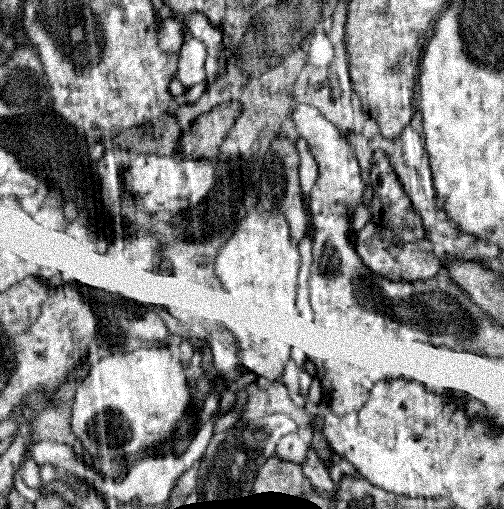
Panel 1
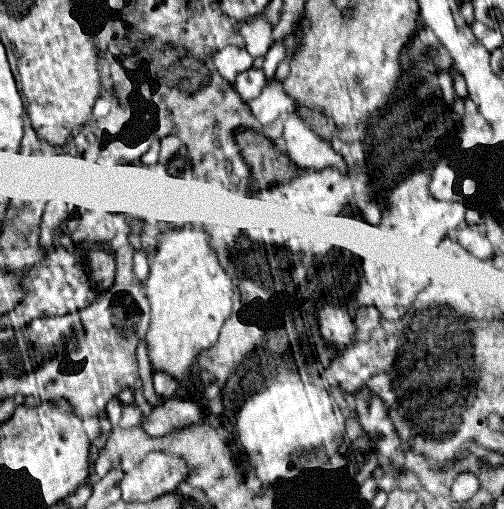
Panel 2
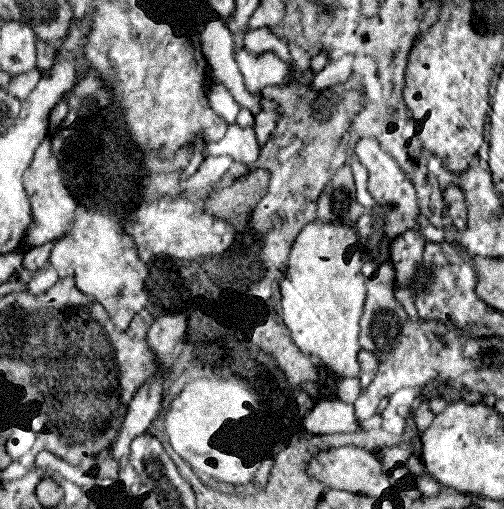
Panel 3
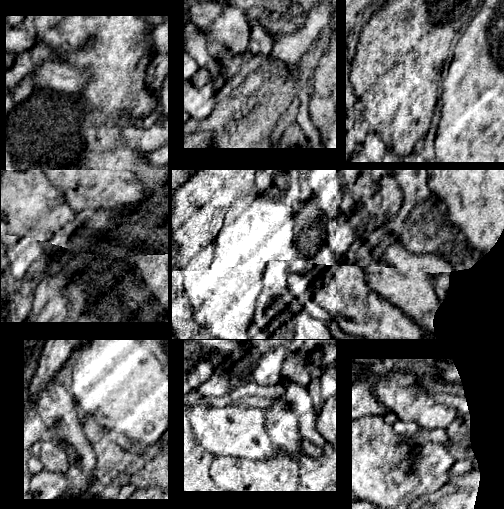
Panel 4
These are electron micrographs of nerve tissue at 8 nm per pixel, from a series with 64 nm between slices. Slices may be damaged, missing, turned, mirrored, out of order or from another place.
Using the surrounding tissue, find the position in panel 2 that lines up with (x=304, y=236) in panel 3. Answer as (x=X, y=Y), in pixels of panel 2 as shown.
(x=204, y=227)

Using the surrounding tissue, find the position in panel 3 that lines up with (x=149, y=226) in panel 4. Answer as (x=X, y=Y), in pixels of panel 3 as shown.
(x=221, y=265)

